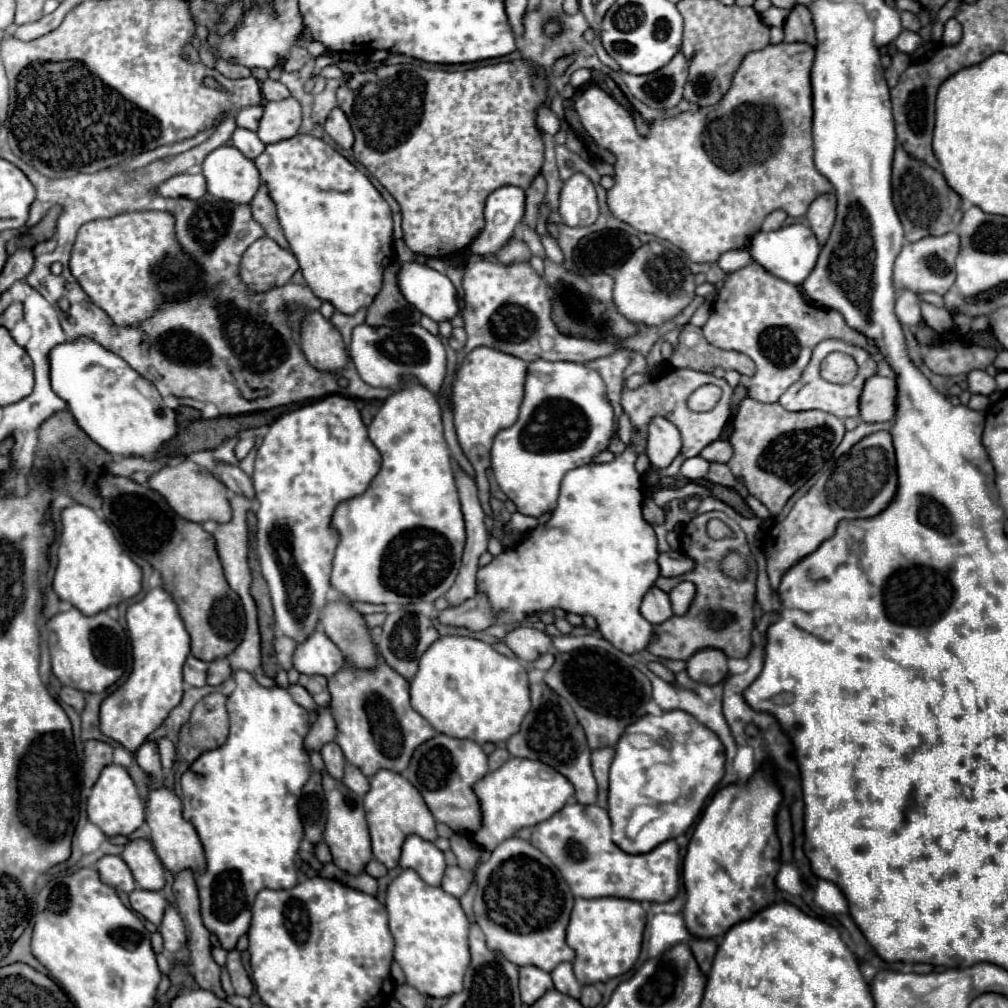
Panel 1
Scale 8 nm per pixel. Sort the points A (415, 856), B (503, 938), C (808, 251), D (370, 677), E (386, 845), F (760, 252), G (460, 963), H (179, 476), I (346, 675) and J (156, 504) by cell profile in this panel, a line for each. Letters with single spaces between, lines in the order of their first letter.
A
B
C F
D I
E
G
H
J

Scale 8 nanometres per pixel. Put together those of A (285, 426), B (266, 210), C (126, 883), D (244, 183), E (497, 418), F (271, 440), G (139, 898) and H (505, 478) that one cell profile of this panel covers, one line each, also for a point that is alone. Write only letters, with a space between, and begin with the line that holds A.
A F
B
C
D
E
G
H

